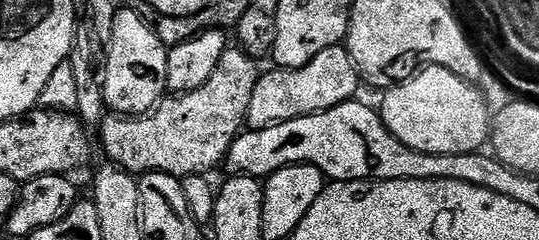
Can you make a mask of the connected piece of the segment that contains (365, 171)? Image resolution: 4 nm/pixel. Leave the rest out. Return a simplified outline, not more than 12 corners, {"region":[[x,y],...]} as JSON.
{"region":[[362,99],[227,152],[231,176],[312,164],[328,181],[452,180],[512,195],[486,151],[425,154]]}

